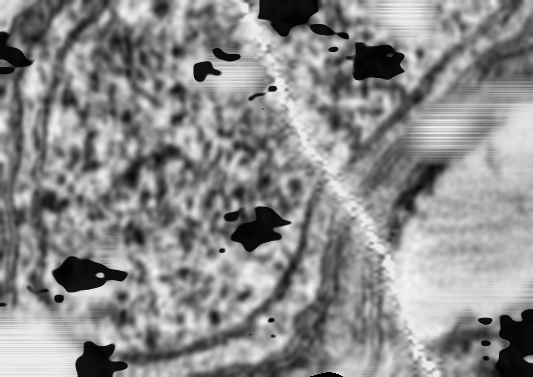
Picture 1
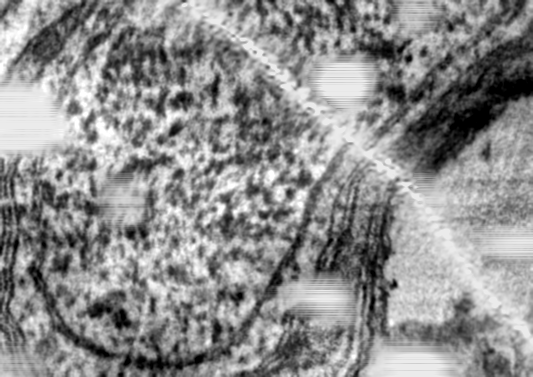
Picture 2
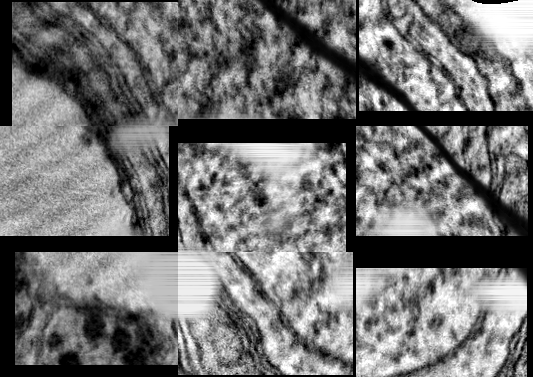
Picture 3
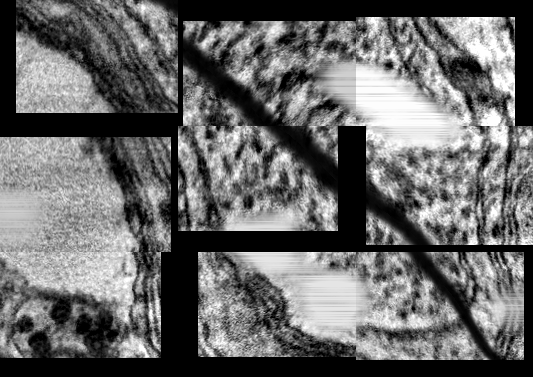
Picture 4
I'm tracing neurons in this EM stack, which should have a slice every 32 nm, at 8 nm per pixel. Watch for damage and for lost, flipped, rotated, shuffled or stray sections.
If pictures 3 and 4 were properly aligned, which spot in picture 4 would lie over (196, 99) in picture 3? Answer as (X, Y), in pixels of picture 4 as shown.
(208, 105)

